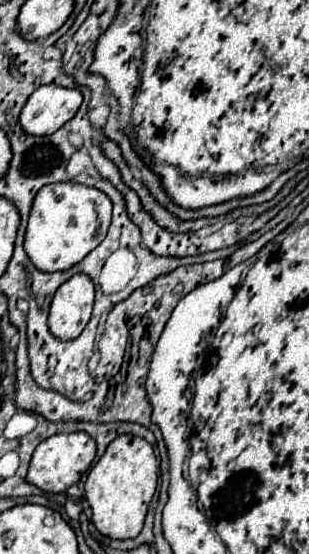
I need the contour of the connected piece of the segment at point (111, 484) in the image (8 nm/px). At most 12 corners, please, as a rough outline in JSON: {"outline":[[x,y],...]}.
{"outline":[[117,436],[91,468],[95,528],[135,538],[157,490],[153,446]]}

